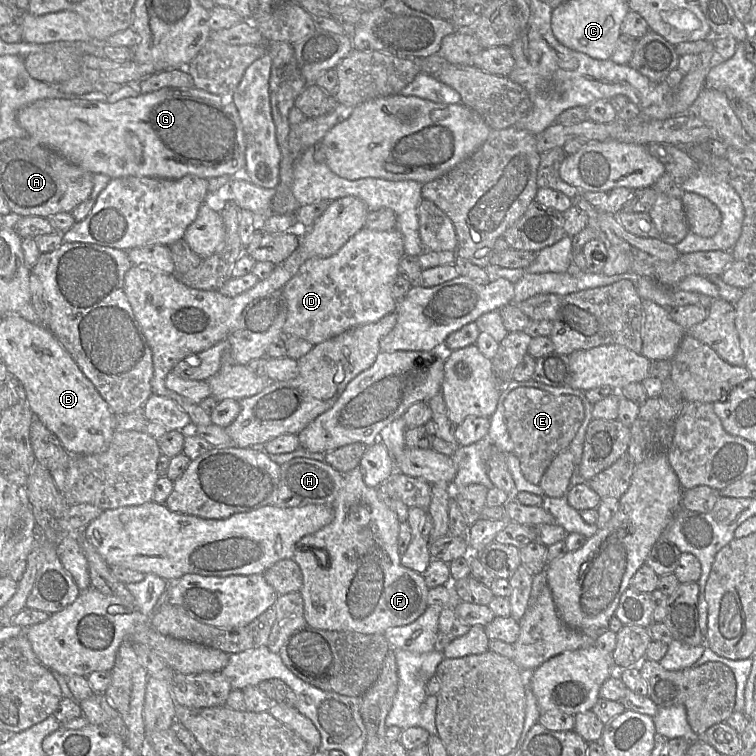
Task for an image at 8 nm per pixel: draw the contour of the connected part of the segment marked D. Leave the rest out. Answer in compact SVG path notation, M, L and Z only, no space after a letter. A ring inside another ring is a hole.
M363 228L334 255L306 260L283 287L288 311L282 335L294 335L316 345L395 312L398 302L392 296L392 287L399 275L399 262L404 255L403 236L397 229L375 231Z

